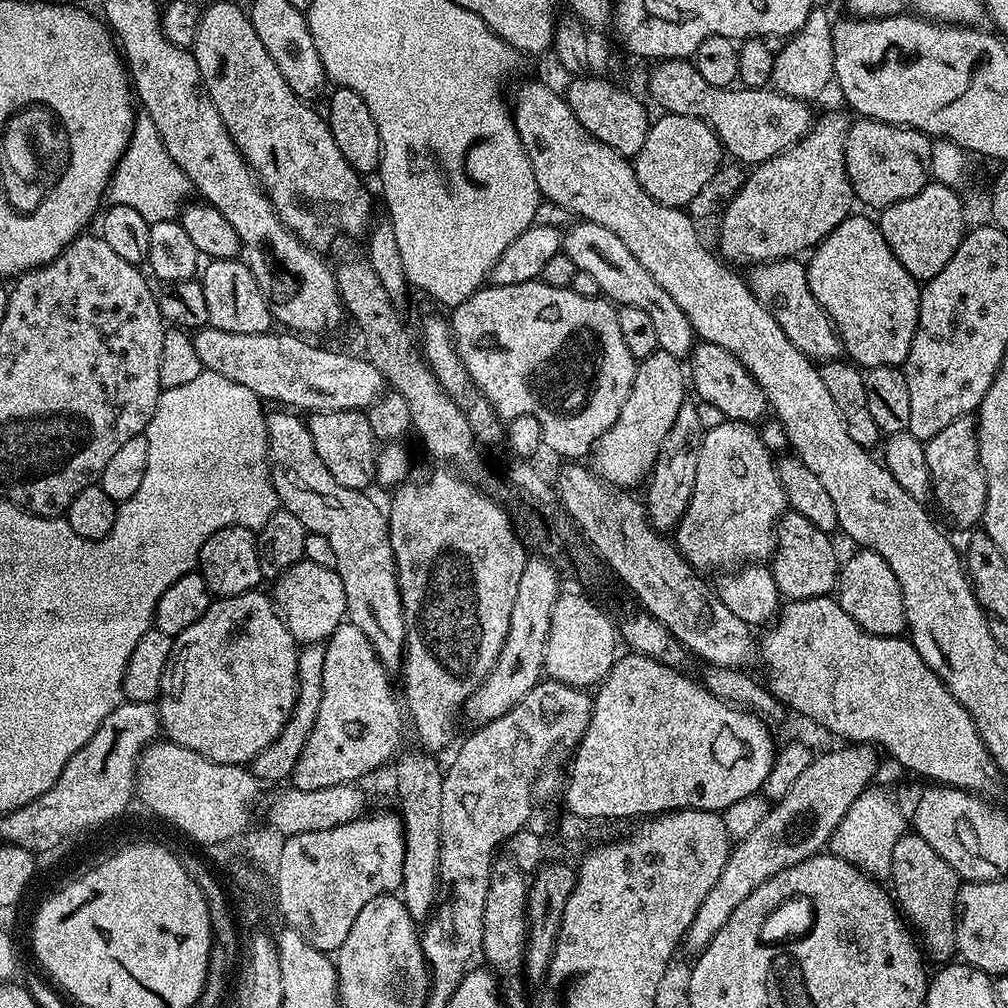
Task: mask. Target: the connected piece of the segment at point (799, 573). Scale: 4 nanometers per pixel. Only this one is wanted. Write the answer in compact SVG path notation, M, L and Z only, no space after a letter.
M788 510L776 526L776 546L770 557L770 571L781 597L805 600L811 596L829 595L838 584L838 561L832 546L833 537L818 530L810 518Z

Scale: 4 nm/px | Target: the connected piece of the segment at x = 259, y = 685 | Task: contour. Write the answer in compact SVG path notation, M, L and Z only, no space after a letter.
M253 590L213 599L206 614L173 639L158 697L163 735L171 743L186 746L186 750L194 750L219 764L251 765L252 759L282 734L292 716L296 705L297 655L297 642L269 593L267 596L264 590Z

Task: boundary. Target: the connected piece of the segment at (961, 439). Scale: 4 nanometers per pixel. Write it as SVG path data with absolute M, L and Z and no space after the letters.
M971 415L959 416L946 430L938 430L924 445L926 466L932 479L931 499L960 528L975 529L983 521L986 506L986 478L978 458L976 421Z

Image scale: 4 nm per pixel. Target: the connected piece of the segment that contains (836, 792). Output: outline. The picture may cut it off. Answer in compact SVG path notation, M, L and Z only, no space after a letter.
M849 743L840 747L844 748L824 752L821 756L820 753L813 755L806 770L795 779L794 786L790 786L785 796L769 807L750 834L735 841L726 866L722 866L722 874L718 874L718 882L714 882L714 890L702 898L702 906L698 906L694 922L690 922L686 944L703 950L714 934L722 930L734 906L738 906L746 894L762 886L766 878L774 878L774 874L798 866L798 862L806 862L806 858L823 853L829 847L829 840L843 816L876 776L878 752L873 745Z

